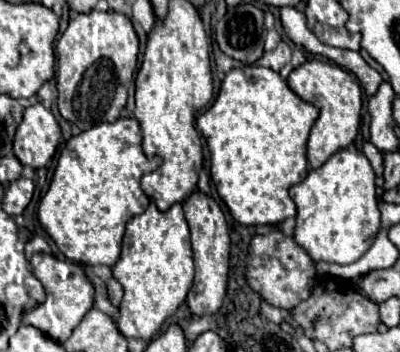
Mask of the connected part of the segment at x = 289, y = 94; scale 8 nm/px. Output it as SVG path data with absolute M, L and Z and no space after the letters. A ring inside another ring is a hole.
M243 65L225 75L215 103L197 117L197 129L205 135L211 153L211 179L215 189L237 223L277 225L295 215L295 203L287 191L307 177L307 139L317 117L319 109L297 97L287 81L273 69Z

